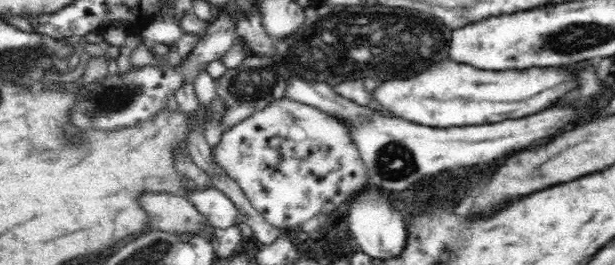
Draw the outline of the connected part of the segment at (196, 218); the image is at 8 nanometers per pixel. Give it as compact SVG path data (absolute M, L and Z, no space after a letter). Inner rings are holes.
M143 191L139 195L139 205L143 205L151 227L177 231L177 234L202 230L203 214L181 195Z

